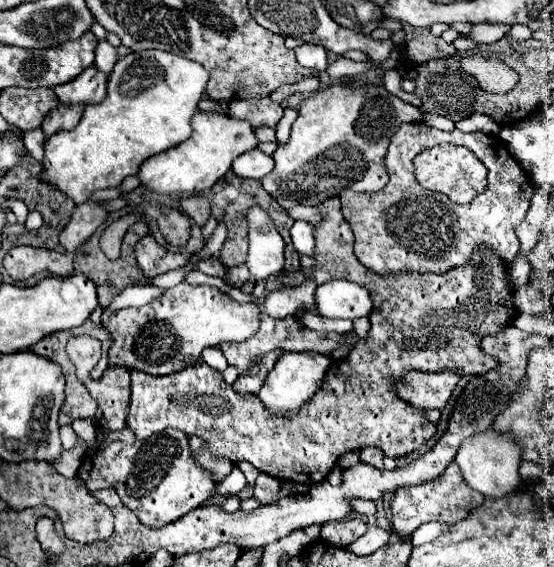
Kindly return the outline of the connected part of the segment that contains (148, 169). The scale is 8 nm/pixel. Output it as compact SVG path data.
M196 113L192 117L192 137L164 153L158 153L156 157L150 157L142 163L138 171L140 185L146 187L152 193L158 195L184 195L184 193L200 193L210 189L218 179L222 179L228 171L232 161L254 149L258 145L254 131L248 121L230 119L228 115L220 113Z

